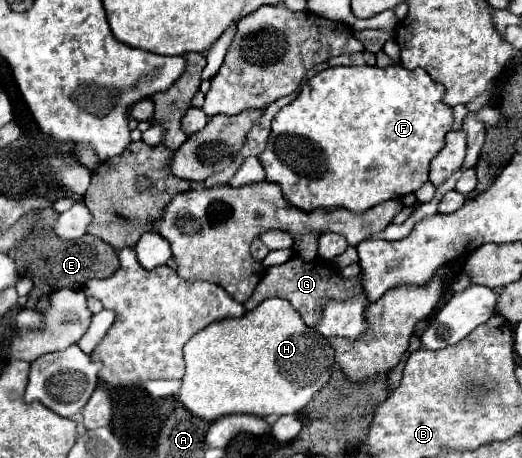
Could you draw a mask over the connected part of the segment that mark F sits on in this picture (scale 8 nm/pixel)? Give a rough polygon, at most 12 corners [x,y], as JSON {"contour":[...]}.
{"contour":[[328,67],[272,119],[302,211],[414,193],[452,129],[424,69]]}

